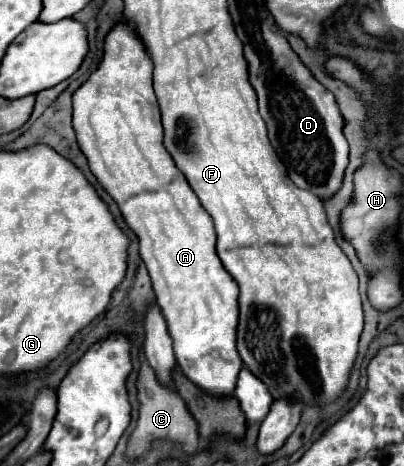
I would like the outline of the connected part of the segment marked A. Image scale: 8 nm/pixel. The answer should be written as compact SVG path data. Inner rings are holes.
M127 22L115 26L105 38L105 54L99 68L73 94L73 128L77 132L79 148L89 160L93 176L117 202L127 226L139 238L139 252L149 270L157 306L163 310L163 318L167 318L179 368L187 374L187 378L191 378L191 382L203 386L207 394L233 394L239 370L243 368L243 360L235 350L239 286L235 286L235 280L223 270L223 264L215 254L217 236L211 216L201 208L201 202L183 178L183 172L175 166L163 146L163 128L157 98L153 94L151 72L151 58L133 28L127 26Z

